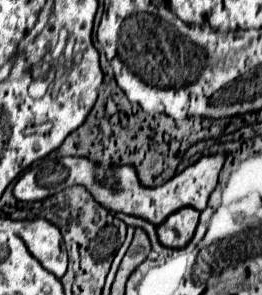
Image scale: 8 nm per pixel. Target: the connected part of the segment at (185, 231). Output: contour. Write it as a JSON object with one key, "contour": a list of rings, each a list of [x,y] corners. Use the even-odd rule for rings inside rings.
{"contour":[[[183,208],[173,212],[161,226],[157,226],[159,242],[167,248],[183,248],[195,232],[199,222],[199,212],[193,208]]]}

